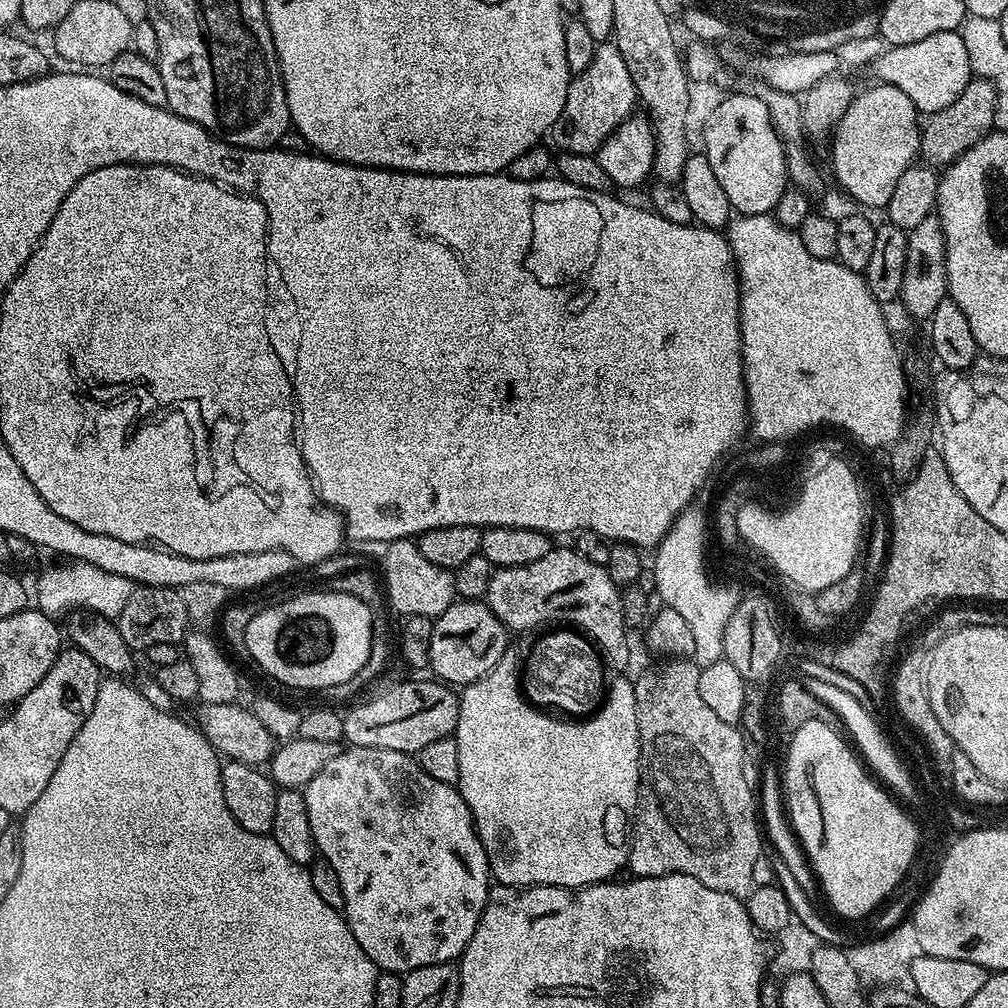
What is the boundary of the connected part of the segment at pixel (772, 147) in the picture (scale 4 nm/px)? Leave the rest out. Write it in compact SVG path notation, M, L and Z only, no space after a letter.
M747 91L728 94L705 127L705 150L714 175L733 209L742 216L763 216L775 209L778 198L789 187L785 141L772 122L766 102Z

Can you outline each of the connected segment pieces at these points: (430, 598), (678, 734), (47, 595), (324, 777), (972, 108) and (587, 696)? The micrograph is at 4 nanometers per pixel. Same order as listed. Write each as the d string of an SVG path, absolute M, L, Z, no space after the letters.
M415 539L391 541L384 550L382 588L386 593L386 600L392 603L394 611L401 612L401 617L431 616L435 618L456 603L458 597L455 575L449 569L434 566L434 562L425 558L422 550L418 550Z
M672 658L662 663L666 664L656 664L634 680L640 731L640 796L636 799L626 866L636 878L675 872L690 874L690 878L698 878L710 890L747 897L754 887L754 862L762 855L762 820L752 806L752 787L758 779L758 768L756 772L748 757L744 732L737 725L722 722L702 702L698 695L701 667L695 659Z
M64 562L62 566L48 568L36 580L34 588L34 604L41 612L53 618L61 618L75 608L85 608L85 613L115 618L126 606L133 590L130 578L122 578L107 570L98 570L98 566L79 562Z
M345 747L326 765L314 774L312 781L303 788L306 798L306 814L310 814L310 830L315 840L315 851L322 857L323 863L338 874L342 882L344 906L342 915L347 920L358 946L376 963L377 969L407 974L423 964L446 964L459 961L464 948L474 938L474 930L482 918L482 910L488 901L490 873L488 855L476 833L476 824L472 821L470 810L461 798L459 791L446 782L437 782L420 768L419 763L409 753L381 748Z
M972 78L964 92L946 106L931 115L923 125L920 136L919 155L929 167L944 168L951 164L993 129L993 118L996 113L996 91L988 80Z
M576 630L548 632L528 652L528 661L522 664L522 691L529 704L562 720L587 718L599 709L606 699L606 664L591 640Z

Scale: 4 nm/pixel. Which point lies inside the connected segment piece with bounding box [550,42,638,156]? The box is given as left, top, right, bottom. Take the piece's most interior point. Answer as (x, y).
(598, 99)

